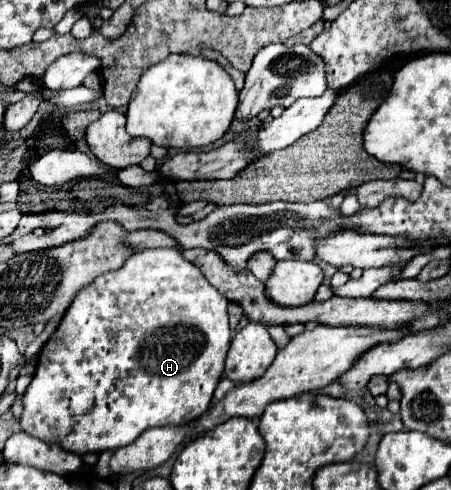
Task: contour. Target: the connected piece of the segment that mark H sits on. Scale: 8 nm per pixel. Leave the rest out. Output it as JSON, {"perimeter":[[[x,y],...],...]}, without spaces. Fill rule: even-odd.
{"perimeter":[[[165,247],[165,249],[143,249],[135,251],[121,269],[109,271],[105,275],[99,275],[93,283],[85,285],[73,303],[69,305],[67,313],[63,315],[57,331],[49,337],[49,341],[43,345],[41,353],[37,355],[37,367],[33,373],[33,379],[23,393],[23,415],[21,415],[21,429],[25,433],[31,433],[33,437],[39,437],[41,441],[57,441],[57,445],[63,445],[63,449],[69,449],[71,453],[101,453],[107,449],[119,449],[135,441],[143,431],[151,427],[163,427],[163,425],[185,425],[199,415],[203,415],[209,405],[213,391],[223,375],[225,355],[229,351],[231,341],[231,329],[227,321],[227,297],[223,297],[209,281],[203,277],[201,269],[189,263],[181,255],[181,247]]]}

